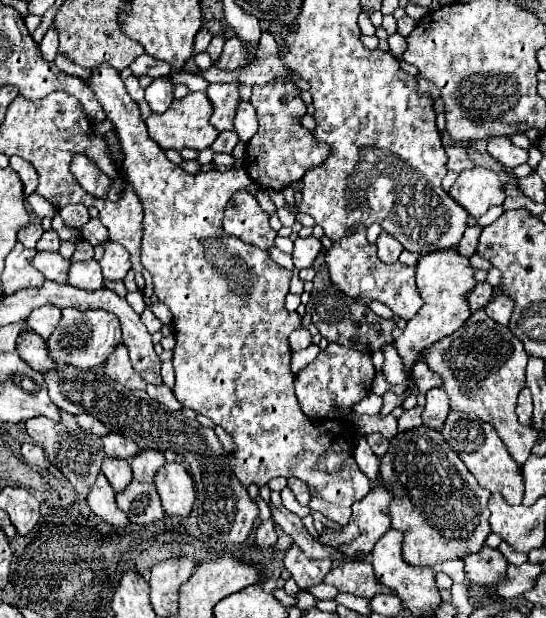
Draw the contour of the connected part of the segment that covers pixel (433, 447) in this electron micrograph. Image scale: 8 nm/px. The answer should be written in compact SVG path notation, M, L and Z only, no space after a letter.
M420 425L416 429L398 431L398 435L390 439L386 455L380 459L380 479L394 495L388 513L392 527L404 533L402 557L406 563L438 567L448 559L460 559L470 553L462 559L470 583L494 587L502 577L506 577L508 561L504 555L498 549L484 545L490 535L490 513L486 507L490 491L478 485L474 475L468 473L468 467L460 457L456 457L454 449L444 441L438 429Z

